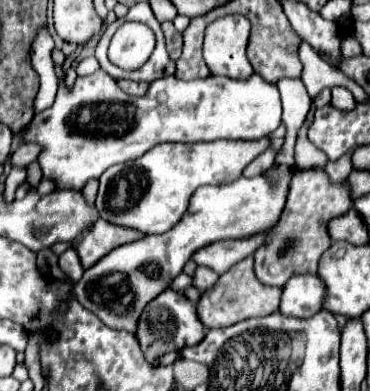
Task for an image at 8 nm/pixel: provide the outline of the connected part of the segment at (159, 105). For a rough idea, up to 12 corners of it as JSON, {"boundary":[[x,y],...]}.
{"boundary":[[209,75],[131,97],[59,83],[23,139],[59,189],[161,143],[259,139],[279,89]]}

